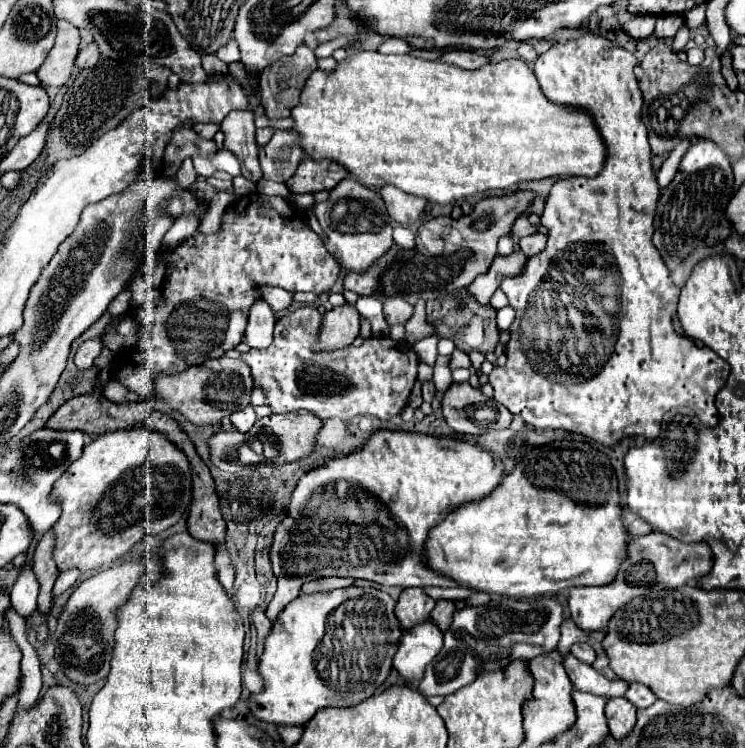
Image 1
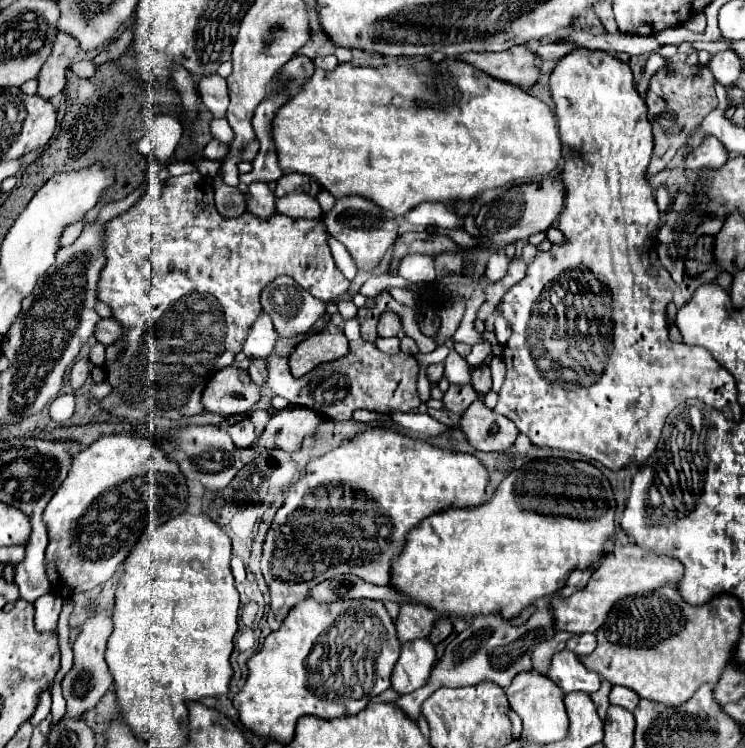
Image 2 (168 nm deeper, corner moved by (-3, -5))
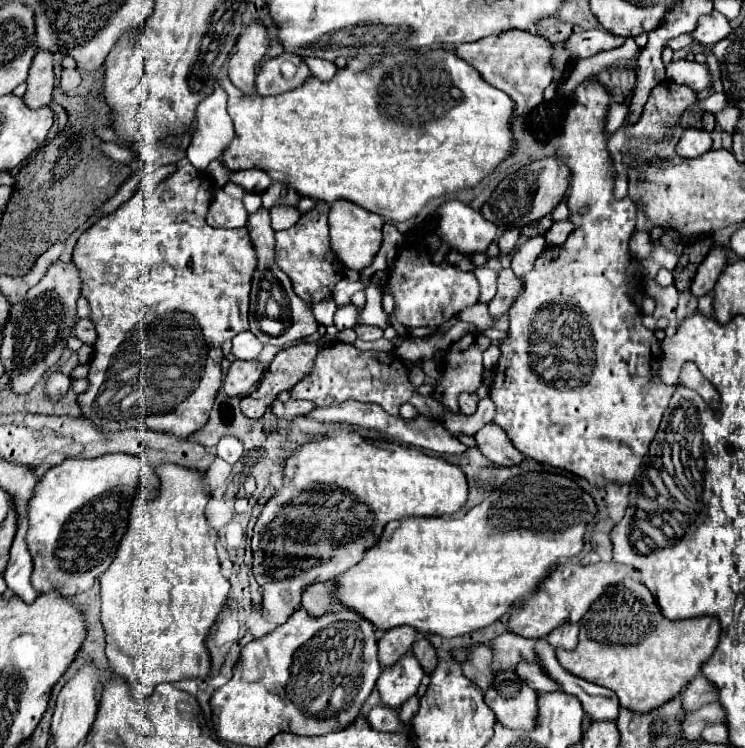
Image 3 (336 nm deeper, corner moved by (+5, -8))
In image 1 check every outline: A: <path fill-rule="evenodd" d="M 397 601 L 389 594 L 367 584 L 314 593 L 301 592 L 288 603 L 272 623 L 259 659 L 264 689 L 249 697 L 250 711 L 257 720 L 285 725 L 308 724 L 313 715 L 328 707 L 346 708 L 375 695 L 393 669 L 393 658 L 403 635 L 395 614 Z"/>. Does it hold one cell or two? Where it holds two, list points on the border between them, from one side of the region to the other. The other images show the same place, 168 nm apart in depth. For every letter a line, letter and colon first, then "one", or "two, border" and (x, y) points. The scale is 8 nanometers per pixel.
A: one

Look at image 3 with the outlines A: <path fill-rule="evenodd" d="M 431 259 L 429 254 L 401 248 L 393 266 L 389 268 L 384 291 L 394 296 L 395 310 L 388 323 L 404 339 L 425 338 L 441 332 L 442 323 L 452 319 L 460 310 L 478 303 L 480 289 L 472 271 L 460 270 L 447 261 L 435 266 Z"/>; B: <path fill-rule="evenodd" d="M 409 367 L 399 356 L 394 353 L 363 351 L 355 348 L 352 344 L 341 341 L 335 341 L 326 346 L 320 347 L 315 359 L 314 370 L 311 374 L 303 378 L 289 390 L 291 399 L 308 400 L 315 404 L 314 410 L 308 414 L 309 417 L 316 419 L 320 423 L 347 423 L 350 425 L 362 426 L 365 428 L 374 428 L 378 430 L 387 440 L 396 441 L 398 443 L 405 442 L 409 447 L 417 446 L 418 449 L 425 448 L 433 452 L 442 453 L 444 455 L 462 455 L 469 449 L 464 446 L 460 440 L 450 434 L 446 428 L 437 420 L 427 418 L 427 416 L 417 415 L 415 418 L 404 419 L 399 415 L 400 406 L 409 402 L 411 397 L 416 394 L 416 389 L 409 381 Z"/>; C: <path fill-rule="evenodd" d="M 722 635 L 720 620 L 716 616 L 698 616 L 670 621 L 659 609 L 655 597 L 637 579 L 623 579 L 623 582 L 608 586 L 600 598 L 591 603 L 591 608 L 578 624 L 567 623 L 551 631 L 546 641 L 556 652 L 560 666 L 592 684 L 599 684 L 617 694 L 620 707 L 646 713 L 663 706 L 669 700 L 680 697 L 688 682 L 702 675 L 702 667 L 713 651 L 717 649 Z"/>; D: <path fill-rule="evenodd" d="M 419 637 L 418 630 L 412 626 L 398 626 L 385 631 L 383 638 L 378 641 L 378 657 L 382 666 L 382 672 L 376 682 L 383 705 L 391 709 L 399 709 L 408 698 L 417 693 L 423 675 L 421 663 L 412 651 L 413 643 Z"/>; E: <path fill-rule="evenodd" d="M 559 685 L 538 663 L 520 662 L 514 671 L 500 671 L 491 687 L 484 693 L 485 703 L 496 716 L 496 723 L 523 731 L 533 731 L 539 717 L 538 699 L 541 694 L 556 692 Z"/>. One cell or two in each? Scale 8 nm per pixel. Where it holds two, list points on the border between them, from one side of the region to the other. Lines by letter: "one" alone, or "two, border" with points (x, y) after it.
A: one
B: two, border (316, 407), (354, 398), (359, 401), (377, 403), (389, 413), (398, 415)
C: two, border (578, 624), (578, 642), (574, 648), (569, 650), (563, 648), (555, 649)
D: two, border (411, 651), (407, 651), (390, 665), (382, 667)
E: two, border (513, 671), (526, 683), (540, 694)

